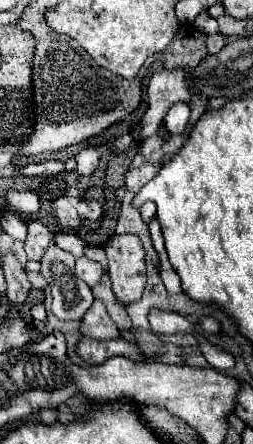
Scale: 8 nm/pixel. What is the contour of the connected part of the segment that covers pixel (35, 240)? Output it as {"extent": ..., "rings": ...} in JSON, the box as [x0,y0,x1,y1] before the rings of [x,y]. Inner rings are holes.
{"extent":[24,221,54,261],"rings":[[[30,221],[28,223],[28,239],[24,243],[28,259],[40,261],[42,255],[46,253],[46,247],[52,247],[52,245],[54,245],[54,235],[48,231],[48,227],[38,221]]]}

